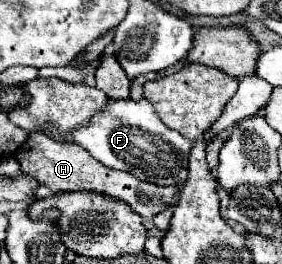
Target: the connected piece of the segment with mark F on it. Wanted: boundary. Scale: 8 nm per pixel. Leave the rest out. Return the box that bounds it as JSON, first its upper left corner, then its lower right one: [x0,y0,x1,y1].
[67,100,191,186]

